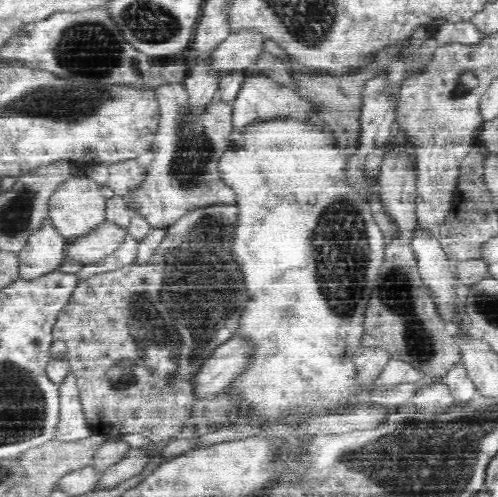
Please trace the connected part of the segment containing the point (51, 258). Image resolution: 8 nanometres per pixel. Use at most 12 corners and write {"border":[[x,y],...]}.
{"border":[[49,216],[18,253],[18,278],[58,271],[68,243]]}

